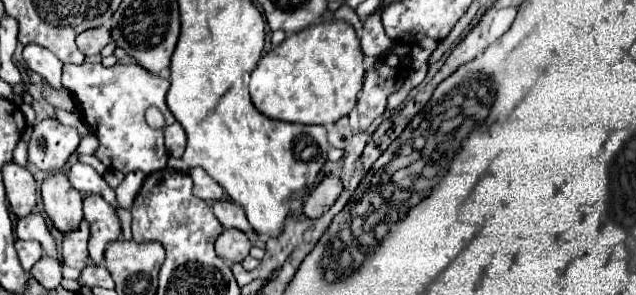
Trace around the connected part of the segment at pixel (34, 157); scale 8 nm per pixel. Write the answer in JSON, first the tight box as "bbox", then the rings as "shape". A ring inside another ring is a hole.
{"bbox":[28,118,80,172],"shape":[[[44,118],[34,126],[28,144],[28,162],[42,172],[58,172],[78,148],[78,142],[80,134],[76,128],[64,126],[56,118]]]}

